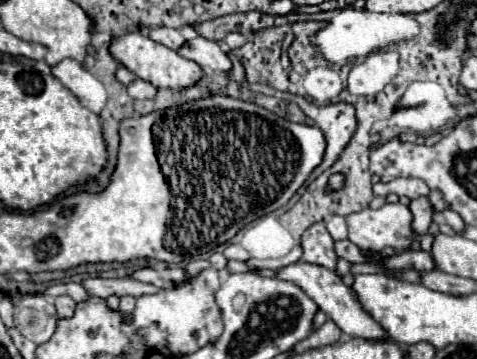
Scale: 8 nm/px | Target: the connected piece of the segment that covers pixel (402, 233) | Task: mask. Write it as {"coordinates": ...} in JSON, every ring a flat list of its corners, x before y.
{"coordinates":[[397,202,397,204,385,204,383,208,365,208,361,212,355,212,355,214,349,214,347,216,347,226,349,226,349,240,355,242,361,252,375,252,379,254,383,248,393,248,397,254,403,254,411,248,411,244,415,242,417,234,411,226,411,210,409,206]]}

